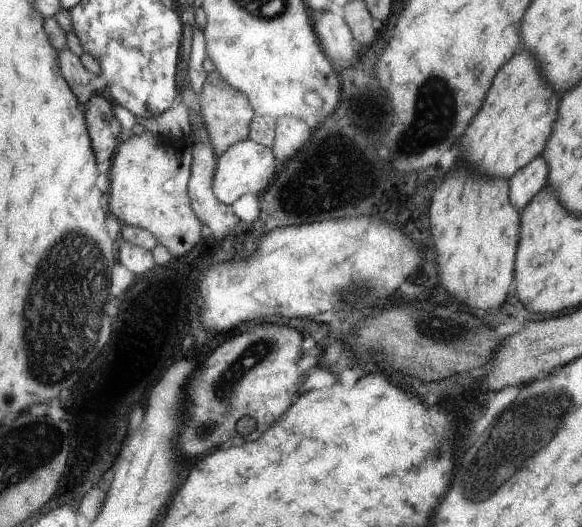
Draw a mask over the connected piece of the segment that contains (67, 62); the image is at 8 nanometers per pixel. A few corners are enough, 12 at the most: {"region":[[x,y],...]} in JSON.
{"region":[[69,49],[59,51],[64,80],[82,103],[96,93],[84,86],[97,75]]}

